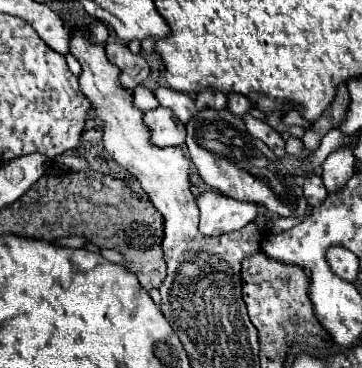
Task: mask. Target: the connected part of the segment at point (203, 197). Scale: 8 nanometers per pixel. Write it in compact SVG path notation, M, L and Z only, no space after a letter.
M214 190L198 194L196 202L200 208L200 232L206 236L220 236L244 228L256 220L260 208L256 202L240 202Z

